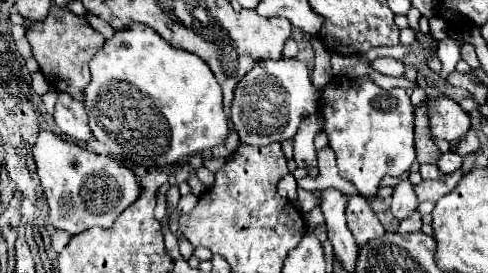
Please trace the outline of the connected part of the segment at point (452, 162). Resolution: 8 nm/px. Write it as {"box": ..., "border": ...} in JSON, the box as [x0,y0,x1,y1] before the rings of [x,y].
{"box":[437,153,461,173],"border":[[[443,153],[441,155],[441,159],[437,161],[437,167],[439,167],[439,171],[441,173],[453,173],[453,171],[457,171],[459,167],[461,167],[461,157],[457,155],[457,153]]]}

